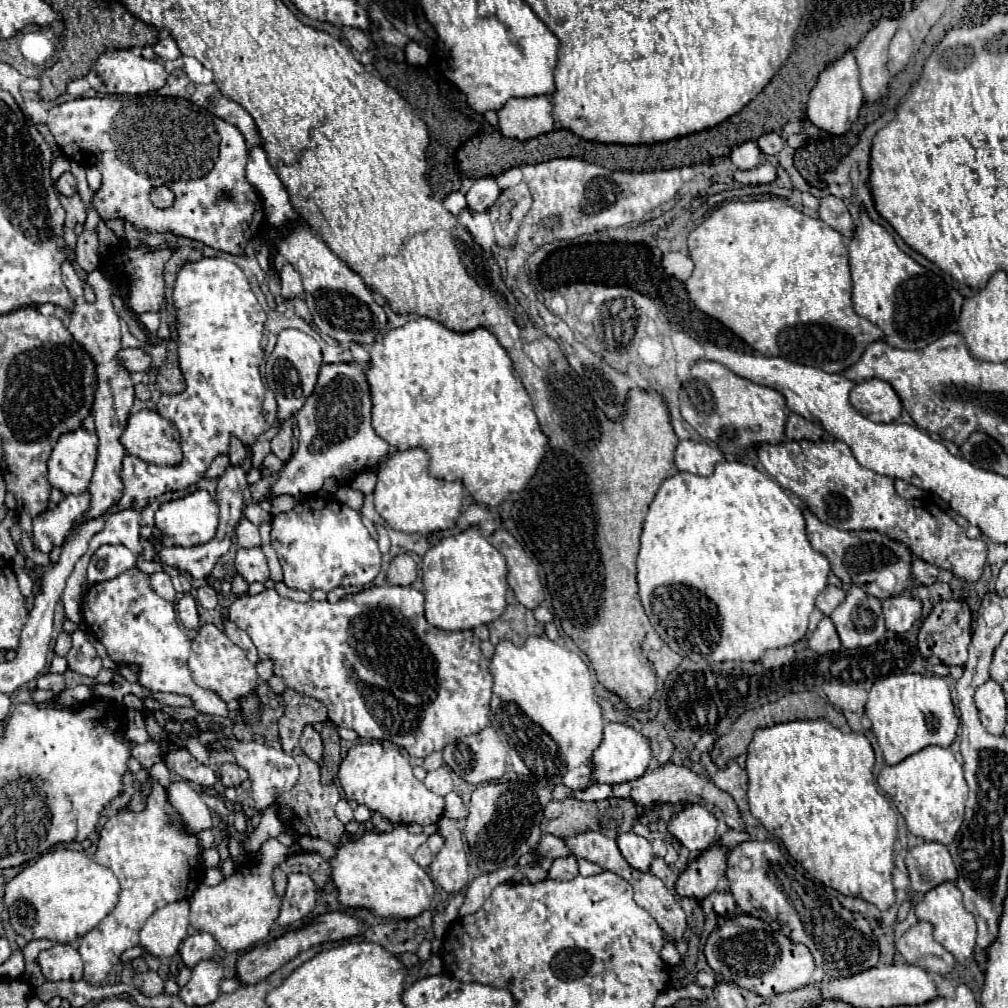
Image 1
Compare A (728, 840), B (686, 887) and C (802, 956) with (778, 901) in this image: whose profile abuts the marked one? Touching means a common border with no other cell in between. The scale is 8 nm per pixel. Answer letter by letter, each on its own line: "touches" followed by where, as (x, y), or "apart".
A: touches (739, 843)
B: touches (726, 863)
C: touches (782, 934)

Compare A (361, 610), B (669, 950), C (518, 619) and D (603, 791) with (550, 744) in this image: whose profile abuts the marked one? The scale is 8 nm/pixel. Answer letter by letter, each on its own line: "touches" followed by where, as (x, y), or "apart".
A: touches (492, 692)
B: apart
C: touches (517, 644)
D: touches (582, 790)

